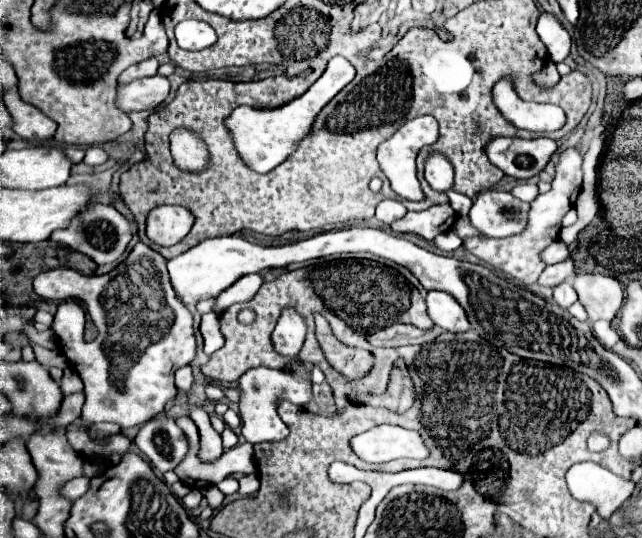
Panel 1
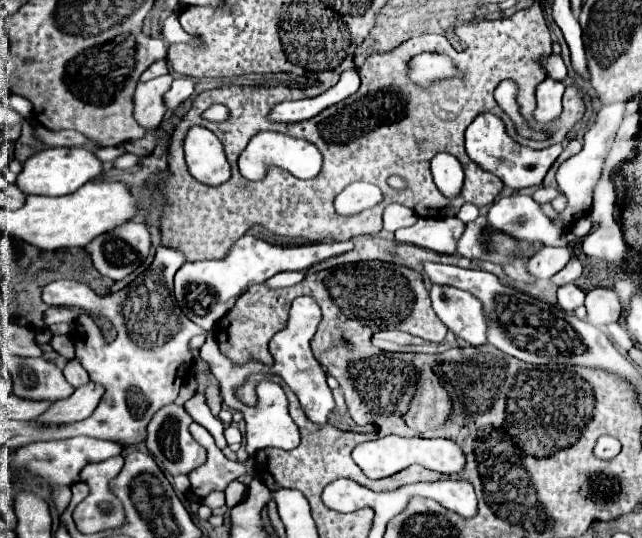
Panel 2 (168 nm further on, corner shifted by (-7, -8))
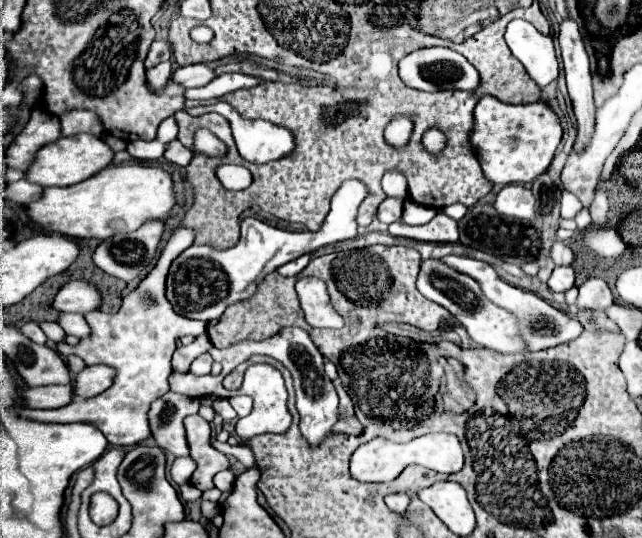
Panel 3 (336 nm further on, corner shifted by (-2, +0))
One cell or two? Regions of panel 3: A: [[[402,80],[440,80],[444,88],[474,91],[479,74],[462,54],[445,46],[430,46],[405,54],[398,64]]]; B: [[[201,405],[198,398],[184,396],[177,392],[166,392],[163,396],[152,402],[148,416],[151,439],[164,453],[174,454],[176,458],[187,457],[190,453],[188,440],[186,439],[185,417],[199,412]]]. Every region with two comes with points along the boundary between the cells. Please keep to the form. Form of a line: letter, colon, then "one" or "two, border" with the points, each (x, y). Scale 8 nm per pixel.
A: one
B: one

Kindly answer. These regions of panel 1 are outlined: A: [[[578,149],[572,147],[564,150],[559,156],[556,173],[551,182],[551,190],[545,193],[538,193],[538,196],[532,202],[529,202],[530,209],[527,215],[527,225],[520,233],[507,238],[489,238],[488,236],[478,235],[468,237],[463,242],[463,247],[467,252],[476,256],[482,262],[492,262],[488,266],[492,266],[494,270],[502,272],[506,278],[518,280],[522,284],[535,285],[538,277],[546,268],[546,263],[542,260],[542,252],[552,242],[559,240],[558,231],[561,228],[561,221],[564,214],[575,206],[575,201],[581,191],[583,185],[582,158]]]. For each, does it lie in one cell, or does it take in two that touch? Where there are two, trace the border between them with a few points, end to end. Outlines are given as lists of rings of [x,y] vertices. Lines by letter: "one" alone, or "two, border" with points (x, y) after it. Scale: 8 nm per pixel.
A: one

